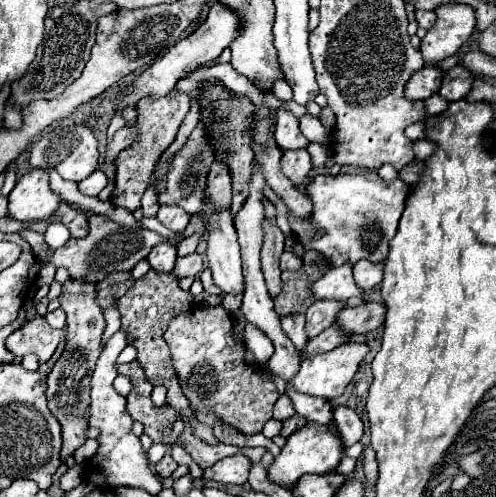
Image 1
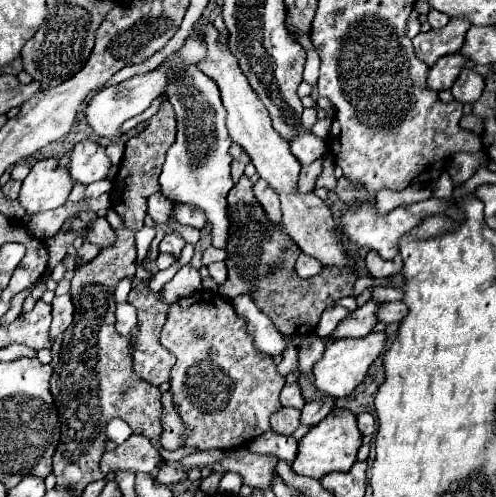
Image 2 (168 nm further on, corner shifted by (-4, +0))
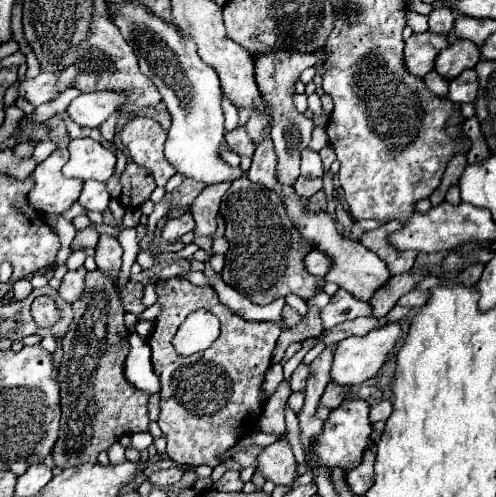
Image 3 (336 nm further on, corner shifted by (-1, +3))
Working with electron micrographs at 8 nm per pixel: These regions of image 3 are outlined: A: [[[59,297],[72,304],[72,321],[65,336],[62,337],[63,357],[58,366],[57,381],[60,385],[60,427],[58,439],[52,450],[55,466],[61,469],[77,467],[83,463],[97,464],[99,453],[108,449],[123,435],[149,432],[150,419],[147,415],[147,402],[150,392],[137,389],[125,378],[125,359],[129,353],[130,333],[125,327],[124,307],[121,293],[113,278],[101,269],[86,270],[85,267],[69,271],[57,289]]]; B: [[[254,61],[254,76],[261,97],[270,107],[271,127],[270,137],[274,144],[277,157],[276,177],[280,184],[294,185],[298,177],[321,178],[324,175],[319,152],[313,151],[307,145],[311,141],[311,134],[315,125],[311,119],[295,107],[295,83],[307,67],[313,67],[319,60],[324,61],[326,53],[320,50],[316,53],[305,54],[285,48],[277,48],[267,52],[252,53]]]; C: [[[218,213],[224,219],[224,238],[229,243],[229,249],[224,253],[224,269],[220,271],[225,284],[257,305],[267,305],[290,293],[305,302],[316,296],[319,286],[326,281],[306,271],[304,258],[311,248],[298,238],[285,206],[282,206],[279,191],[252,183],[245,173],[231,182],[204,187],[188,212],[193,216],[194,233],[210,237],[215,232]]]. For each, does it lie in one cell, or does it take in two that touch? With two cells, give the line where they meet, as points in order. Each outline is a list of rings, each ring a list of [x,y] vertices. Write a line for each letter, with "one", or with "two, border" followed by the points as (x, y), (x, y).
A: two, border (88, 270), (83, 277), (84, 287), (82, 293), (72, 304)
B: two, border (307, 147), (300, 153), (300, 175)
C: two, border (230, 182), (221, 198), (218, 212)

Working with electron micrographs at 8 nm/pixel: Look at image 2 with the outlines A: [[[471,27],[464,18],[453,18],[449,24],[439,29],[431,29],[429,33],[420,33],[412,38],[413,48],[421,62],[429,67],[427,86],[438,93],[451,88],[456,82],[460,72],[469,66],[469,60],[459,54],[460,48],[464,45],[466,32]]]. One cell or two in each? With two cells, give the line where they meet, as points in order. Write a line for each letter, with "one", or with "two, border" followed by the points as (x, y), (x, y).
A: two, border (458, 53), (442, 55), (429, 67)

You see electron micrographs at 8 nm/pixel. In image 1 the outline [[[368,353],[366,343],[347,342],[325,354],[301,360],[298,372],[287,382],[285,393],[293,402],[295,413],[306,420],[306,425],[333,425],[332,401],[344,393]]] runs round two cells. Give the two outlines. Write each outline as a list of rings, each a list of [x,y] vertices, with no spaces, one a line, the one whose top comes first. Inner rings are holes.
[[[347,342],[336,346],[335,350],[330,350],[325,354],[301,360],[298,372],[291,378],[291,381],[287,382],[287,387],[291,387],[297,393],[308,394],[332,402],[333,399],[337,399],[344,393],[356,375],[360,362],[368,353],[369,349],[366,343]]]
[[[287,387],[285,393],[292,400],[295,413],[306,420],[306,425],[333,425],[333,405],[331,401],[297,393],[291,387]]]

